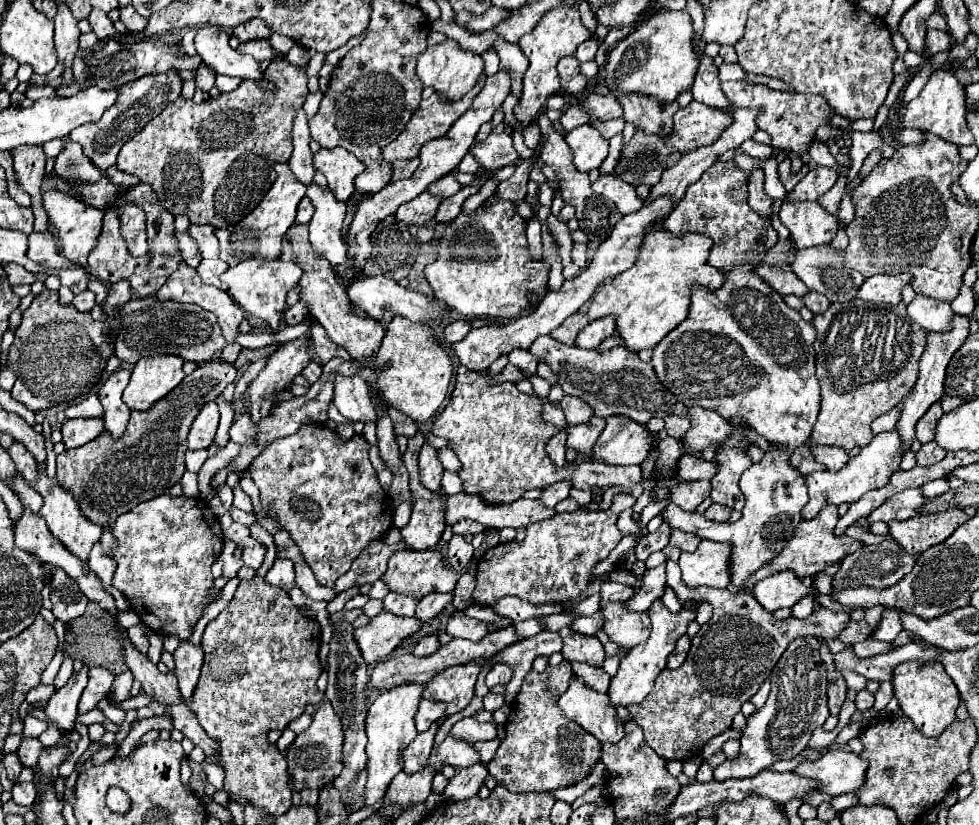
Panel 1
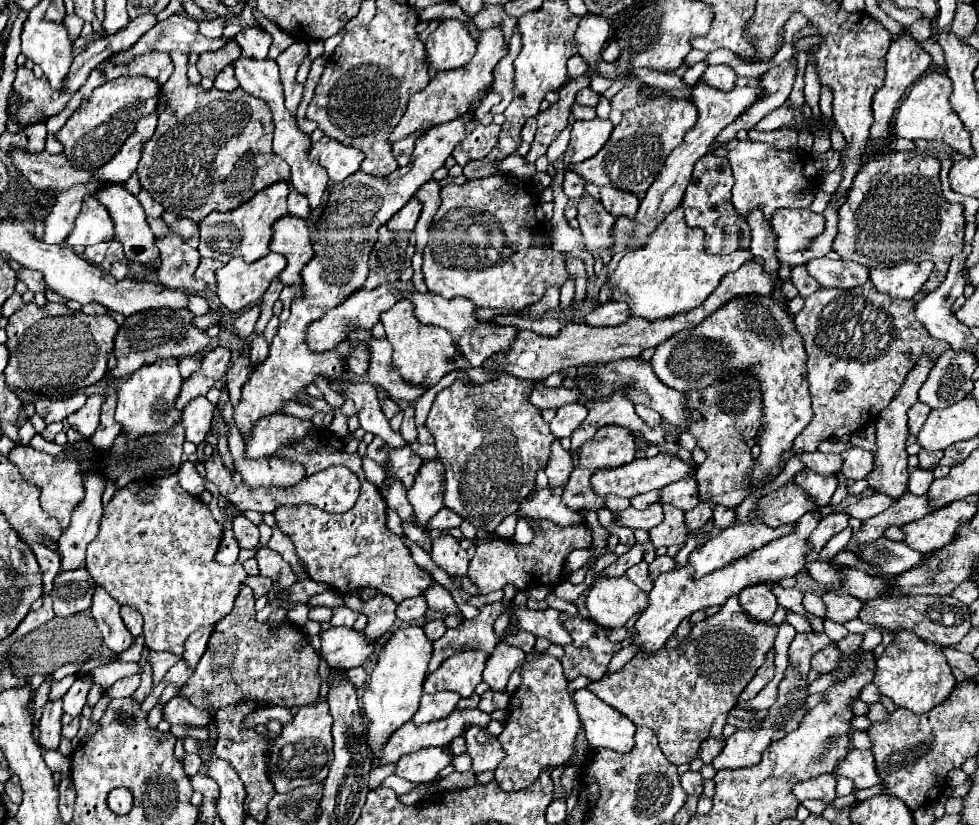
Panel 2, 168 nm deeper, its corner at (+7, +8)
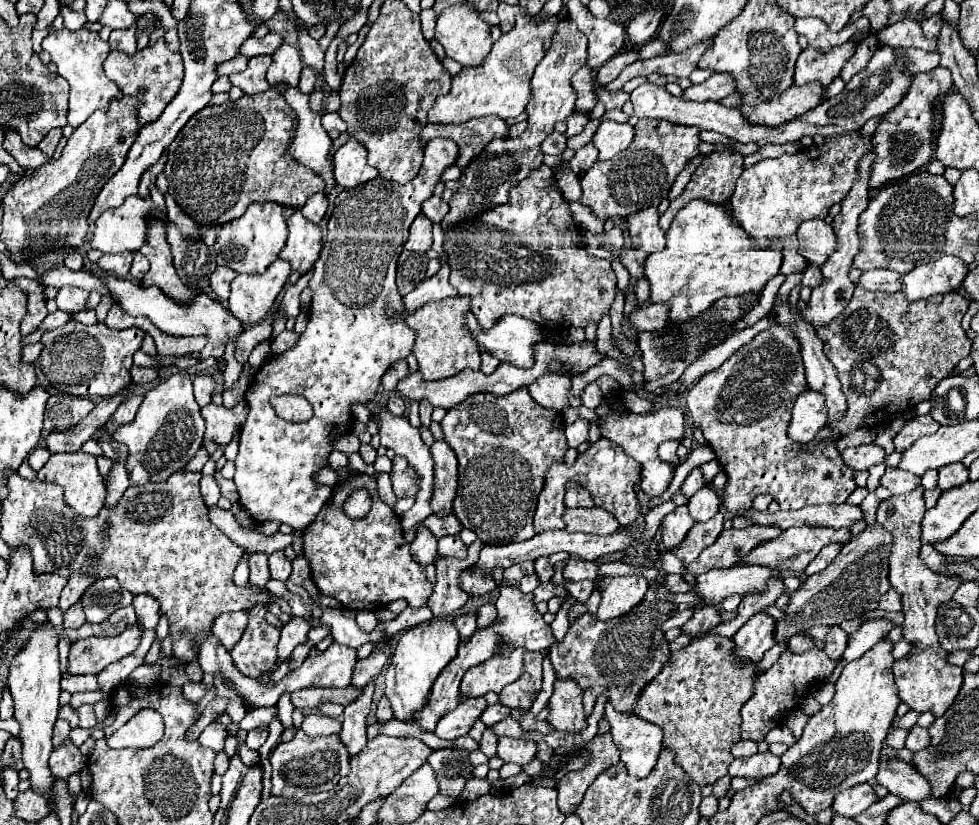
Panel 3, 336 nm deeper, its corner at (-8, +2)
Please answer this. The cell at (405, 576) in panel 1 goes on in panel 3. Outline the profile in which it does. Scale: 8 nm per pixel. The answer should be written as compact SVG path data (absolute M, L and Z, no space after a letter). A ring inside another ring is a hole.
M367 474L351 476L349 480L343 482L343 486L335 488L335 494L327 502L327 506L303 530L303 556L309 560L311 578L317 584L319 592L323 596L335 598L349 610L377 610L379 606L387 606L389 602L395 602L399 598L405 598L409 602L409 606L419 608L419 606L425 606L431 596L433 586L429 584L429 580L425 576L425 568L419 568L419 564L415 564L415 560L411 558L409 542L403 538L401 520L397 518L393 508L389 508L377 496L377 482L373 476L367 476ZM357 488L367 488L373 504L371 504L371 510L363 518L349 518L343 512L343 504L351 496L351 492Z

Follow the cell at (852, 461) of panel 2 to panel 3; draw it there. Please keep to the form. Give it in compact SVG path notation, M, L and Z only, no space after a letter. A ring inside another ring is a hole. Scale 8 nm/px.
M887 468L885 476L881 478L881 486L889 488L893 494L905 494L905 492L911 492L915 490L917 486L921 484L921 478L911 474L911 472L905 472L901 468Z

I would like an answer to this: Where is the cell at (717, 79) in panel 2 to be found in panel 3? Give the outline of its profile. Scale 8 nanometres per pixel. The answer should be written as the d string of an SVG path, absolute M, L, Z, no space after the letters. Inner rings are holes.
M713 74L703 84L685 88L681 96L685 100L721 100L721 98L729 96L731 92L735 92L735 82L731 80L731 76Z

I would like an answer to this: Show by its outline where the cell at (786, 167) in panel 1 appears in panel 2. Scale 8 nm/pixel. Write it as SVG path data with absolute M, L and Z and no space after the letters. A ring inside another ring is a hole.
M740 142L734 150L728 152L732 172L734 172L734 188L732 188L732 202L734 208L746 216L748 210L760 206L766 214L766 218L772 218L772 212L776 208L808 208L814 200L816 186L804 178L802 166L807 160L807 153L786 152L778 150L768 142ZM803 154L804 157L800 156Z

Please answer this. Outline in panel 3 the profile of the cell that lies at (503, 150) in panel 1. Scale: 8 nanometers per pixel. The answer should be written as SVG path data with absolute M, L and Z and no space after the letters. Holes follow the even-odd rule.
M479 118L479 120L469 120L463 124L427 124L423 128L421 138L431 140L431 138L449 138L459 146L459 156L455 160L455 166L461 170L483 150L485 144L489 144L493 138L505 138L507 136L507 124L497 118Z

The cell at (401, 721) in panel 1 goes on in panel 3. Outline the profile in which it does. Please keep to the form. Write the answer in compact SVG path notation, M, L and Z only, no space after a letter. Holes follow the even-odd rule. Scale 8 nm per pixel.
M433 618L433 622L419 624L401 634L399 642L395 644L391 664L385 674L385 678L387 678L385 696L389 698L397 720L413 722L413 714L419 708L423 708L435 678L457 656L457 648L459 648L459 632L457 632L453 620L449 620L449 618Z

